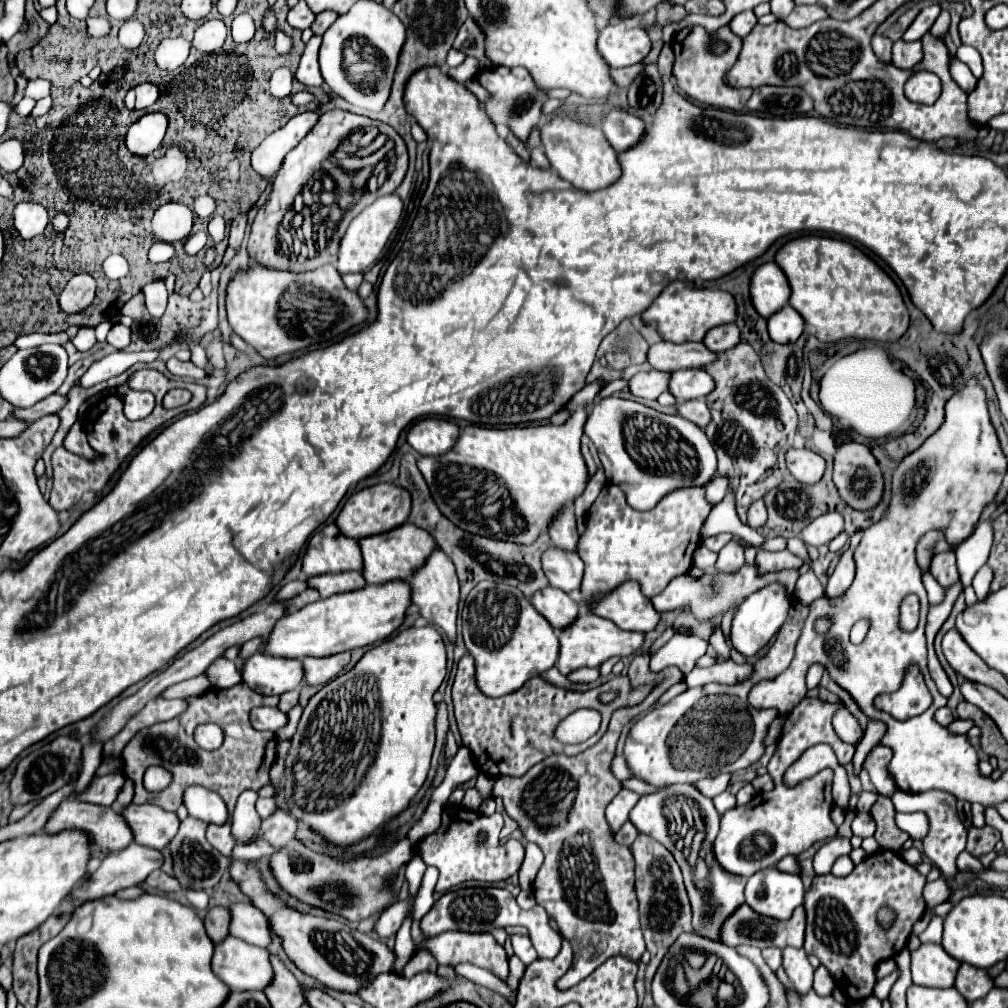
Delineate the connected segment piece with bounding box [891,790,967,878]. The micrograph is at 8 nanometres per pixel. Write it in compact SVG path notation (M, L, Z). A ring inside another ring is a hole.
M897 790L891 796L891 802L893 802L897 812L923 812L923 814L927 814L929 832L927 832L927 842L923 838L923 850L939 866L939 870L945 878L953 878L957 874L955 858L959 856L961 850L965 850L965 840L967 840L965 826L959 820L957 810L955 810L955 796L951 796L949 792L943 792L943 790L927 790L927 792L919 792L919 794L907 794L907 792Z

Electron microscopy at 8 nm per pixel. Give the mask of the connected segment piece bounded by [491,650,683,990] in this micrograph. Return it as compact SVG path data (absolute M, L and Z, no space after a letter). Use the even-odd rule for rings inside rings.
M643 650L629 664L629 680L631 684L659 684L639 706L617 710L607 732L595 746L575 756L551 754L519 778L499 776L491 790L491 796L503 798L505 812L519 824L525 840L537 844L545 854L545 862L533 882L533 894L537 904L557 922L559 932L575 950L571 969L556 983L560 990L577 985L611 956L639 960L645 952L635 900L633 854L627 846L619 846L613 840L613 832L605 820L607 804L623 788L621 780L611 772L611 760L615 758L623 726L639 712L649 710L672 685L681 682L683 672L675 666L663 672L651 672L649 654ZM581 950L583 954L579 954Z

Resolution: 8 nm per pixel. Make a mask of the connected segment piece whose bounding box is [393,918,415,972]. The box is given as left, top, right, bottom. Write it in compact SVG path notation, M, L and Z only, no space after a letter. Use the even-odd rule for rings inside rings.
M405 918L403 920L405 924L399 928L397 932L397 940L395 940L395 954L397 954L397 962L393 966L395 972L401 972L403 966L409 962L411 958L411 950L413 950L413 940L411 940L411 918Z

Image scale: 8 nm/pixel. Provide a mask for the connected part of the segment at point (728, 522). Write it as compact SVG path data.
M727 494L721 504L717 504L711 512L709 512L709 520L703 524L703 536L701 536L701 542L709 536L715 536L715 534L721 534L721 532L731 532L733 536L739 536L739 538L745 538L749 540L751 544L759 546L763 544L763 536L759 536L753 528L741 524L737 512L735 512L735 500L731 494Z

